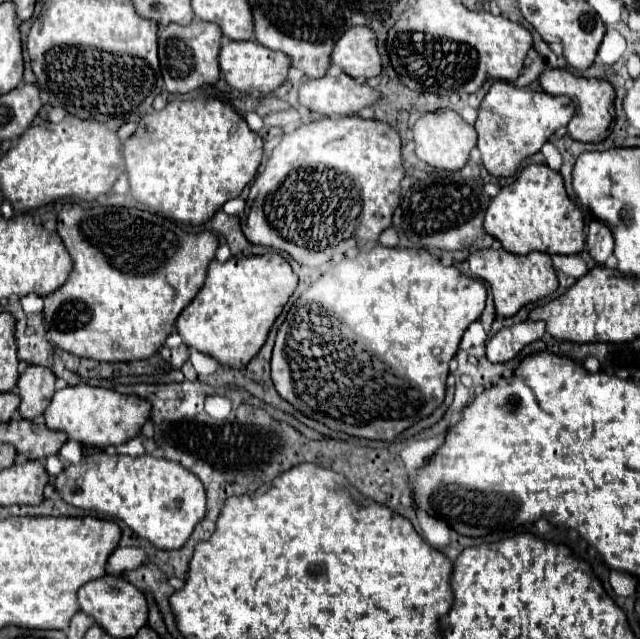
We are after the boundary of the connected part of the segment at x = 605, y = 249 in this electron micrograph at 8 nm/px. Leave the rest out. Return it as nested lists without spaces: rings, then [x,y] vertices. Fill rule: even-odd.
[[[600,220],[590,222],[588,236],[586,236],[586,250],[598,264],[606,262],[606,258],[614,252],[614,236],[612,236],[608,224],[604,224]]]

